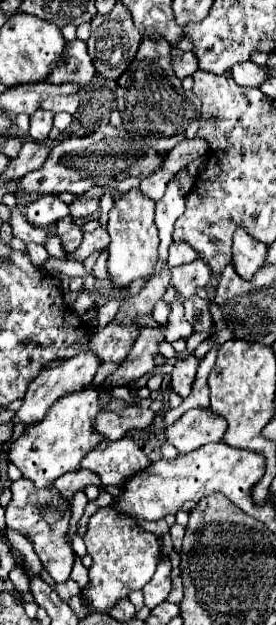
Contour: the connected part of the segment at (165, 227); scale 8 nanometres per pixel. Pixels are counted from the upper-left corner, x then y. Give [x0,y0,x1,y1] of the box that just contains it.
[155,179,185,273]

